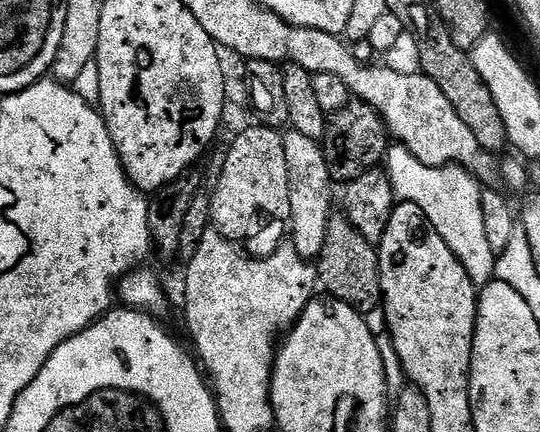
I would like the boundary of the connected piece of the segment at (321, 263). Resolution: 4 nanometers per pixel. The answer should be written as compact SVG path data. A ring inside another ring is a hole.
M341 214L330 215L326 224L323 251L312 261L317 271L316 284L328 297L348 302L364 316L381 304L380 272L376 247L361 240L356 228Z

